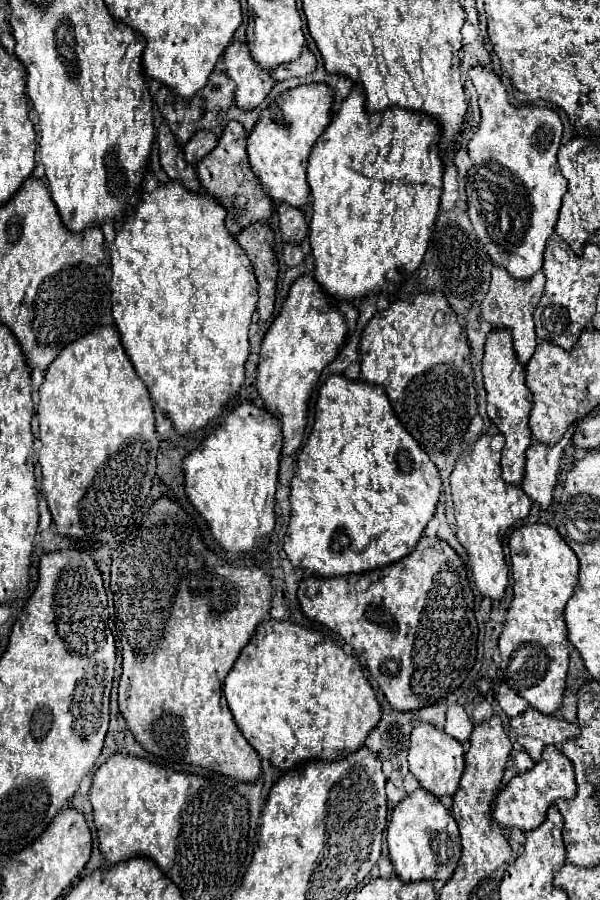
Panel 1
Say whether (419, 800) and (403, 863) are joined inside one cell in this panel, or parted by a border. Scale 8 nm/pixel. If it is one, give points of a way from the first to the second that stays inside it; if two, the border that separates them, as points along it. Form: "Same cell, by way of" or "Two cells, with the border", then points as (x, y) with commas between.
Same cell, by way of (400, 861)

